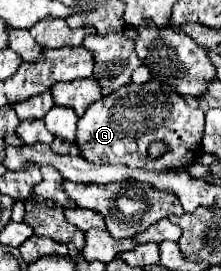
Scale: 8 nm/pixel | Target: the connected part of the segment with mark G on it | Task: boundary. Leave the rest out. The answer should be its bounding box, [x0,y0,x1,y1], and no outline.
[76,82,204,172]

